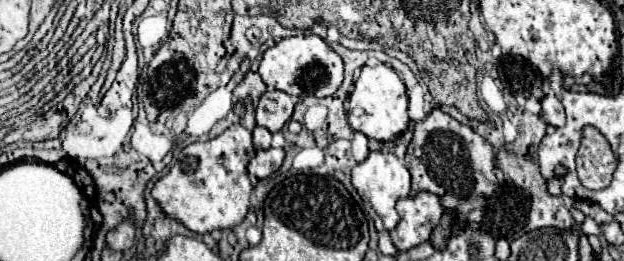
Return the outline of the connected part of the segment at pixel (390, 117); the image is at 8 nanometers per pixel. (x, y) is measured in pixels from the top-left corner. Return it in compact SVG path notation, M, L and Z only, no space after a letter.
M376 64L362 68L360 78L354 82L354 90L350 94L348 122L354 130L364 132L368 138L374 138L378 142L390 142L408 130L408 94L404 82L392 66Z

